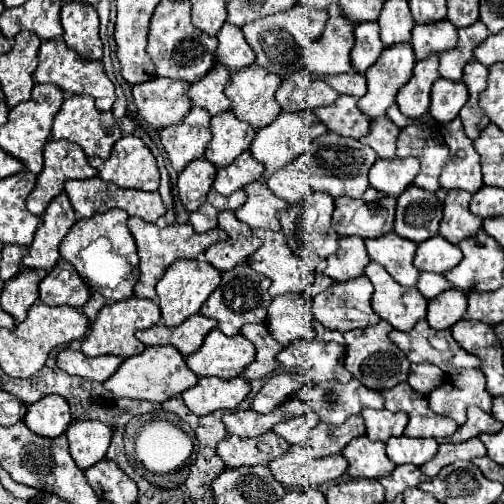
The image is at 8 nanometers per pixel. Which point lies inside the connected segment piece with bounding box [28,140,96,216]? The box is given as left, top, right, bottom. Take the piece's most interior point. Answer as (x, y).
(63, 161)

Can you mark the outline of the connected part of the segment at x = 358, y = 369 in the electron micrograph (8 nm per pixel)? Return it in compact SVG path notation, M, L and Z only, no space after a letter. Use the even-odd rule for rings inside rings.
M378 322L376 326L356 328L344 334L346 338L346 360L344 368L352 374L352 378L360 380L364 386L372 390L390 390L398 386L400 382L406 382L408 378L408 358L402 354L402 350L390 340L392 326L388 322Z

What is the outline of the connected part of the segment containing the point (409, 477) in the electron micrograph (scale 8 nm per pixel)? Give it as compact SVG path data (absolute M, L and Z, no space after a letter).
M402 464L402 466L396 466L396 470L390 476L380 478L380 484L386 488L386 502L394 502L398 494L402 494L408 488L416 488L424 480L428 478L424 478L418 466Z

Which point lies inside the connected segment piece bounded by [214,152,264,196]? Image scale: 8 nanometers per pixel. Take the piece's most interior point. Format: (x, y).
(244, 169)

